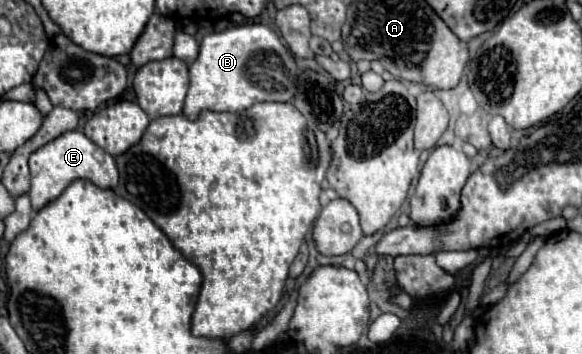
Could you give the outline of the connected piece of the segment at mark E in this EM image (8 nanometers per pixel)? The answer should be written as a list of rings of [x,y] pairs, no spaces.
[[[72,130],[70,134],[60,134],[58,138],[54,138],[54,142],[48,142],[46,146],[38,148],[30,156],[28,166],[32,174],[32,188],[28,196],[32,200],[34,210],[44,208],[50,200],[58,198],[64,192],[64,188],[78,178],[86,178],[94,182],[98,188],[114,188],[118,184],[118,168],[114,158],[106,150],[96,146],[92,140],[88,140],[80,130]]]

